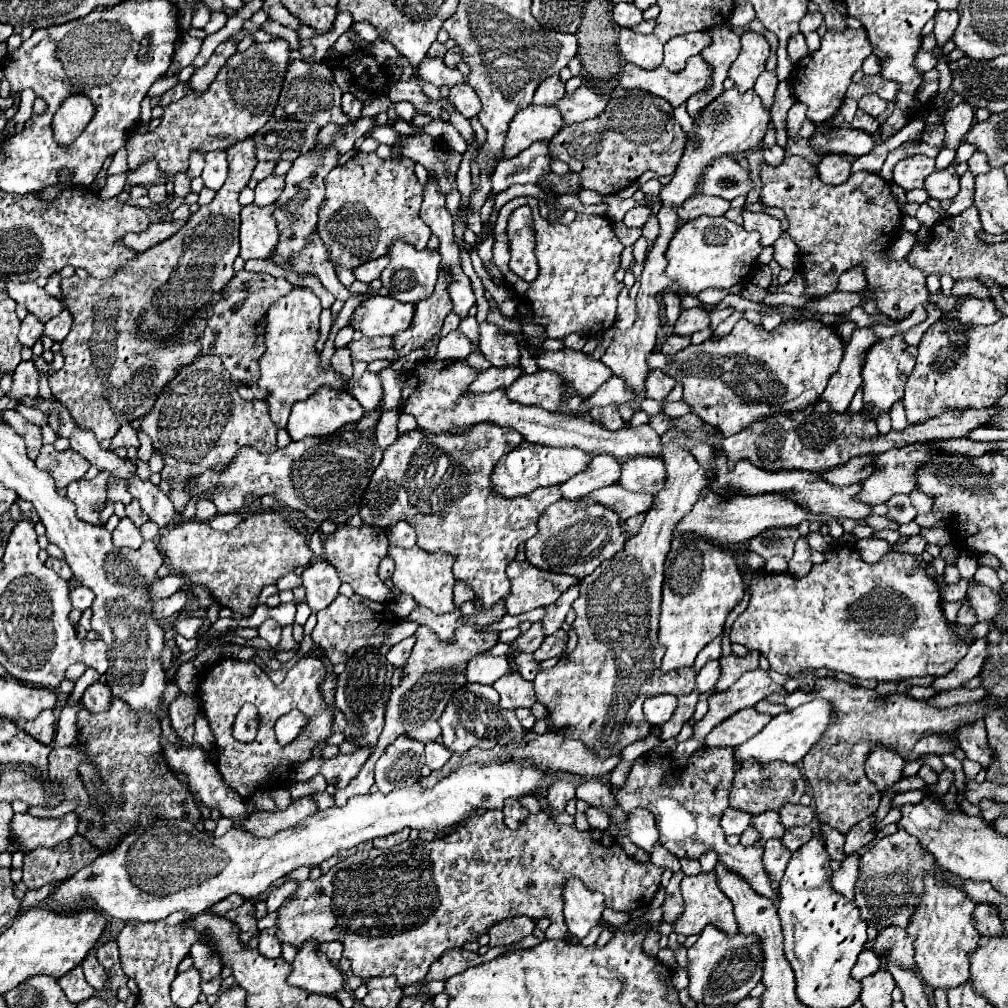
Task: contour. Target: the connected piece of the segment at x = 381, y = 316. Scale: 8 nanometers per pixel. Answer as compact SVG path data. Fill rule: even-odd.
M369 296L369 300L353 312L351 326L361 330L365 336L395 336L409 328L411 316L415 316L415 304L405 304L391 296Z

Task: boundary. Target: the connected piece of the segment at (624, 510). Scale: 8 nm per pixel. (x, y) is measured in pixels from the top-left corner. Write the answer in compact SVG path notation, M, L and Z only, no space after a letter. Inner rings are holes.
M613 484L611 488L599 488L599 492L591 492L583 498L575 500L577 504L603 504L619 514L621 520L627 520L635 514L647 512L651 508L653 496L647 492L627 492L621 486Z

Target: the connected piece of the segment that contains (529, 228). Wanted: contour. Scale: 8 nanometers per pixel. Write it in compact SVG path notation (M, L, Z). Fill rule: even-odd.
M519 206L511 212L507 222L507 236L509 236L509 268L519 274L523 280L533 282L539 266L535 258L535 230L533 230L533 216L531 206Z

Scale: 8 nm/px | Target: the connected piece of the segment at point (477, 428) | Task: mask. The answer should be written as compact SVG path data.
M491 422L475 424L471 428L453 428L451 432L427 434L423 430L411 430L407 434L399 434L395 444L383 450L383 460L379 468L371 476L371 484L367 492L363 492L363 504L359 506L359 516L369 526L387 528L399 520L411 524L417 532L417 546L425 552L447 552L457 558L453 566L453 574L459 582L467 582L483 608L493 608L499 600L507 598L511 592L509 578L505 568L515 560L517 546L527 542L537 534L537 520L549 504L561 498L557 486L538 488L531 496L521 496L513 500L497 498L491 492L491 470L495 462L511 452L515 446L523 442L523 436L509 428L499 428Z

